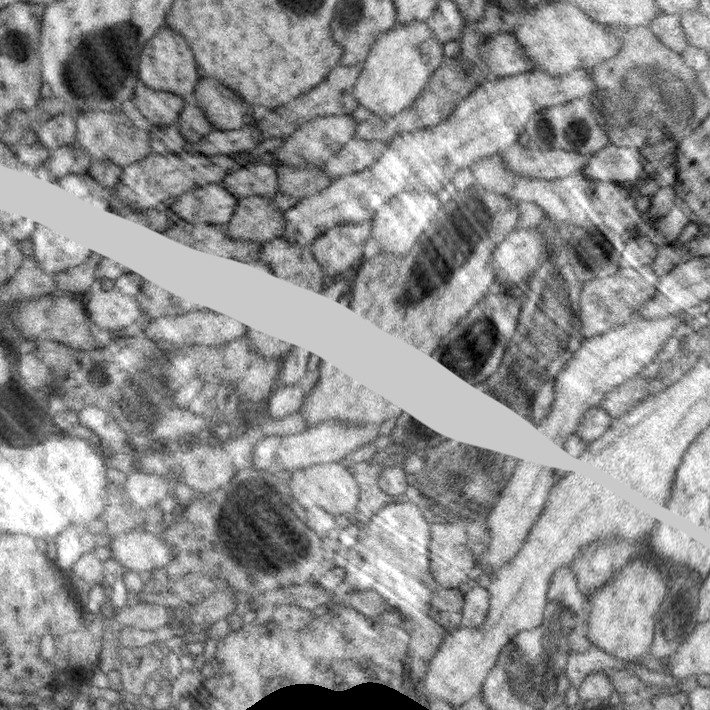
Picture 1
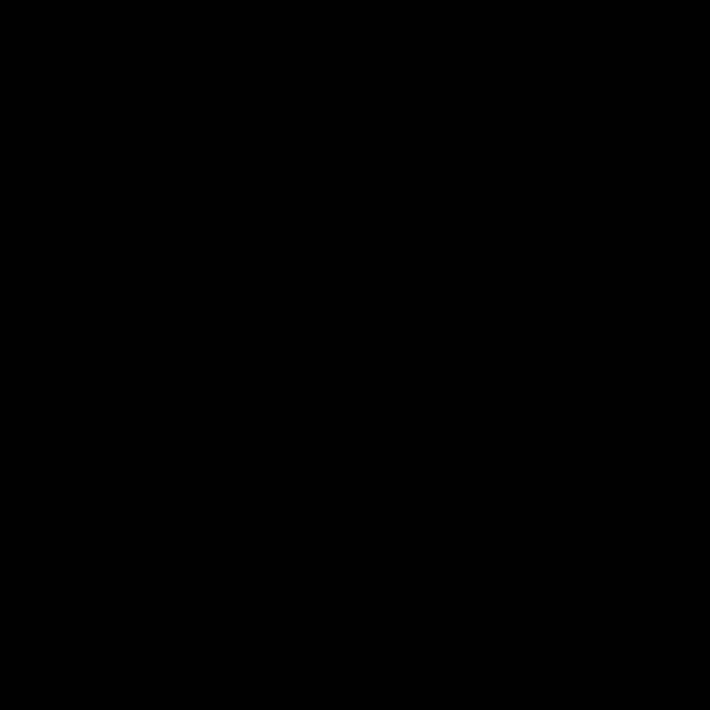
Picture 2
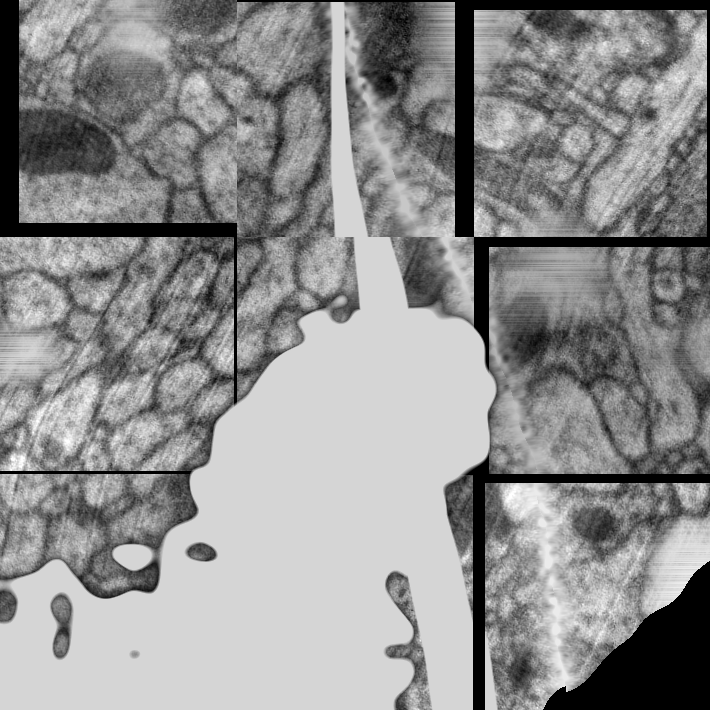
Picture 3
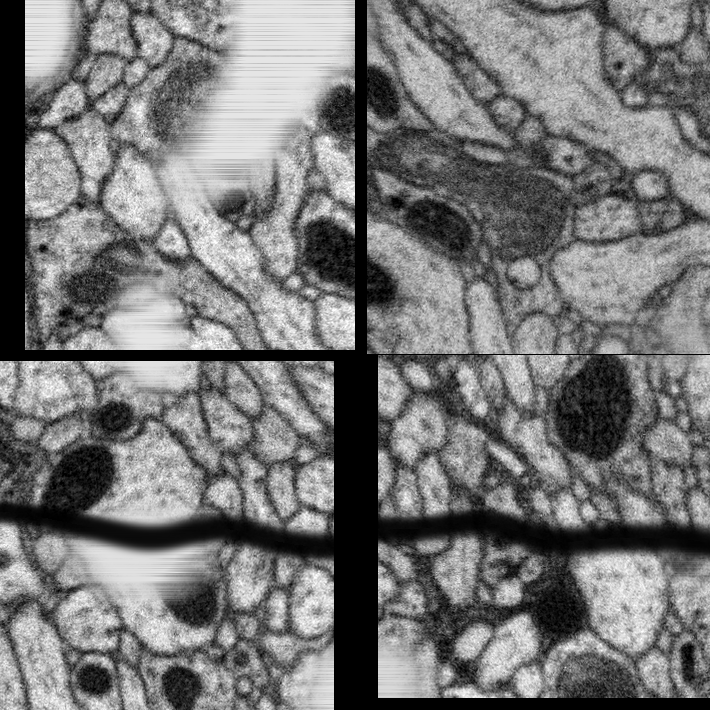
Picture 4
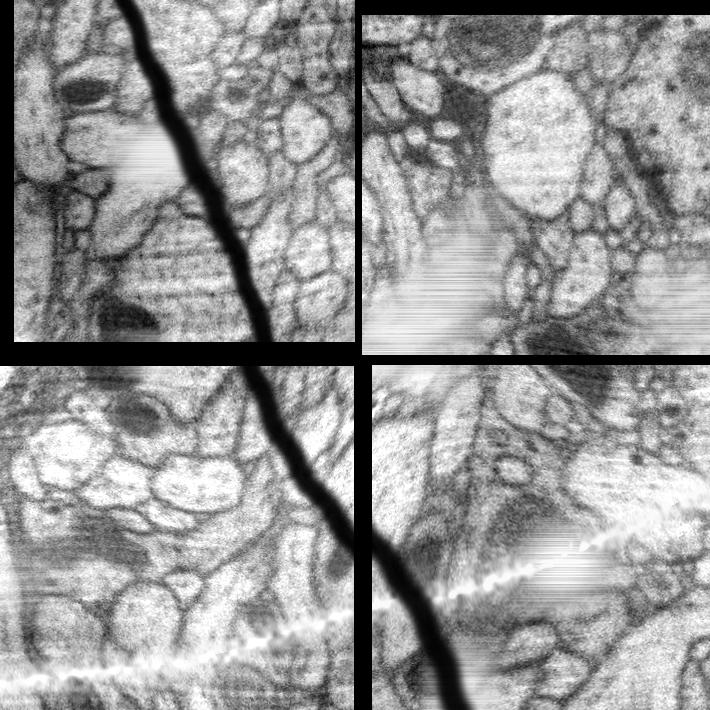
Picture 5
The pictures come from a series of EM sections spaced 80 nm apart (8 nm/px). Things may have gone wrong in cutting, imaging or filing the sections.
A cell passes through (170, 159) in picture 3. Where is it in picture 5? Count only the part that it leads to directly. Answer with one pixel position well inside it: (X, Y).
(146, 430)

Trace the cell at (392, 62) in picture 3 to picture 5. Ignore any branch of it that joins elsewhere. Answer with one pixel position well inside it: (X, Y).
(235, 708)

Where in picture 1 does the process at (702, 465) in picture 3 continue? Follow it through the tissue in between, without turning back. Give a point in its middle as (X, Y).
(474, 613)

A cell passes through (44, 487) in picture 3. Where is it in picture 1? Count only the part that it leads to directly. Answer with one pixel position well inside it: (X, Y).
(59, 244)

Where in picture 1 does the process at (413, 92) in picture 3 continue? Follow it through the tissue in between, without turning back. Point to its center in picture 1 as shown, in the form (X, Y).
(612, 164)

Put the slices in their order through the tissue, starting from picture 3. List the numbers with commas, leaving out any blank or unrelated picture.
3, 1, 4, 5

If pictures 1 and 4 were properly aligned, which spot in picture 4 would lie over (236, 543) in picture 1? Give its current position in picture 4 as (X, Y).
(614, 437)

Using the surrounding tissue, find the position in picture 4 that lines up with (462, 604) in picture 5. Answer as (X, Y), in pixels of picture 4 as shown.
(438, 178)

